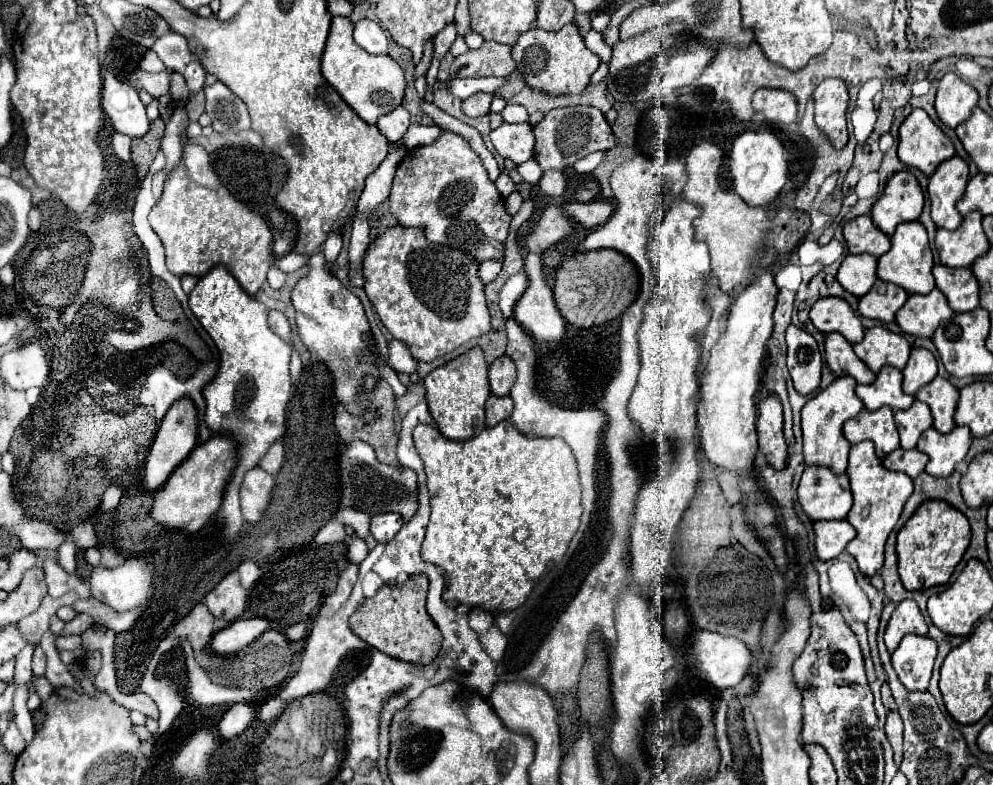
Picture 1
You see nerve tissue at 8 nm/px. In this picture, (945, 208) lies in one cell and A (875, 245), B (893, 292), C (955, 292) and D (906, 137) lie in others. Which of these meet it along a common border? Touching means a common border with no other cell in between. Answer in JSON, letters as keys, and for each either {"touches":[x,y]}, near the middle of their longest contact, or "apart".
{"A":"apart","B":"apart","C":"apart","D":{"touches":[940,163]}}

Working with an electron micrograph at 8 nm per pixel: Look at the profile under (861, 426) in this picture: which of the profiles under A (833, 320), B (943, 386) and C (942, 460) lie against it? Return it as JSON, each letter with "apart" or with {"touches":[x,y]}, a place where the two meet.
{"A":"apart","B":"apart","C":"apart"}

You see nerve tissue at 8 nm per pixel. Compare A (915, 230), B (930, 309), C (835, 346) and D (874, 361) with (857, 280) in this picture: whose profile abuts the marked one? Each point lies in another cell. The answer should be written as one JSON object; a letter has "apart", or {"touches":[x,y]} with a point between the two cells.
{"A":{"touches":[876,268]},"B":"apart","C":"apart","D":"apart"}

